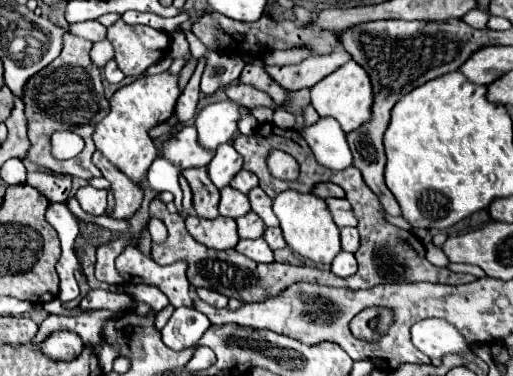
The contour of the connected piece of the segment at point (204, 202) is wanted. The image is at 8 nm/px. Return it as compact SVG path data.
M190 168L190 170L182 170L182 176L188 180L190 188L192 188L192 202L194 202L194 210L200 218L218 218L218 200L220 200L220 192L218 188L212 184L208 170L206 168Z

